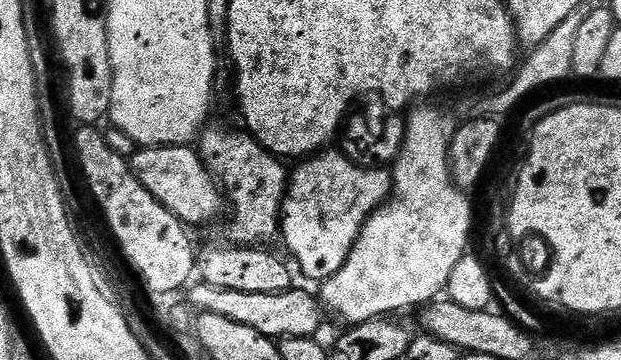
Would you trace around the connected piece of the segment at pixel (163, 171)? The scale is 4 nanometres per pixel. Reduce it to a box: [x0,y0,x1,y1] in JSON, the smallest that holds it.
[130,145,222,226]

